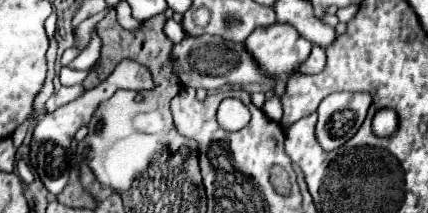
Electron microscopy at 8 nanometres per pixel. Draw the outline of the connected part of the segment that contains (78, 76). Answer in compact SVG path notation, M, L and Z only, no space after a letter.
M62 67L60 70L60 82L63 86L72 86L76 83L82 83L88 71L72 70L68 67Z

